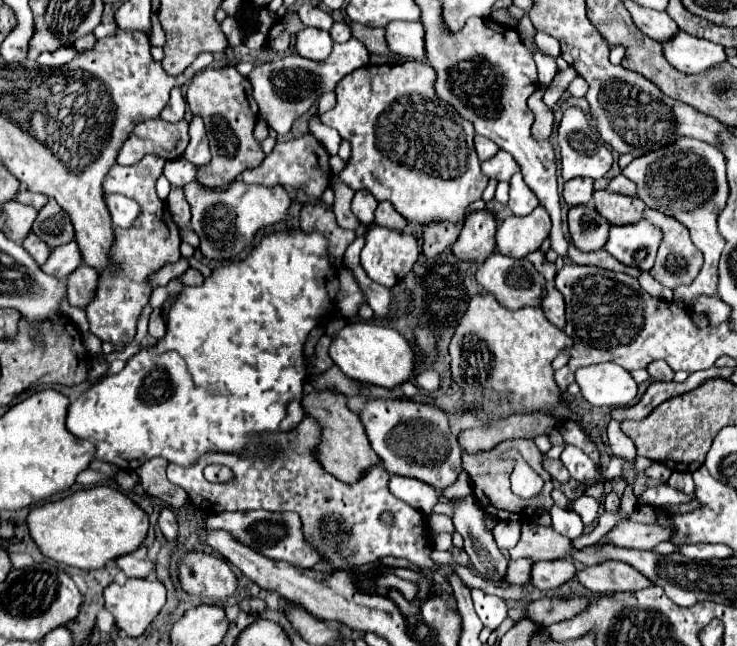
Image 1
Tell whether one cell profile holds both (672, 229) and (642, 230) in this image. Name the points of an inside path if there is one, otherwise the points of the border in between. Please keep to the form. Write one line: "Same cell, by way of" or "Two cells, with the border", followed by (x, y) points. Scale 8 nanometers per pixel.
Two cells, with the border (644, 218), (647, 219), (647, 221), (653, 222), (662, 231), (662, 241), (659, 245), (656, 254), (656, 261), (654, 262), (653, 268), (649, 272)

